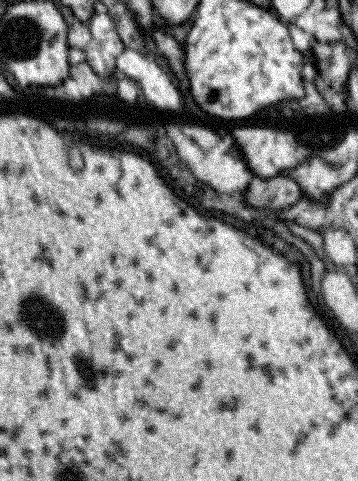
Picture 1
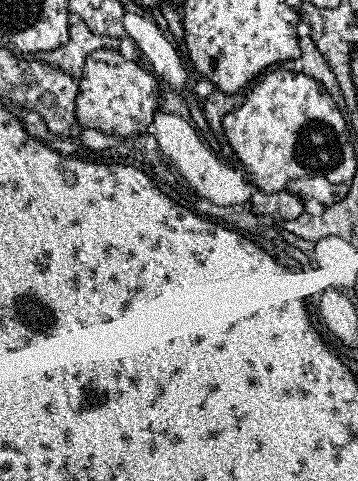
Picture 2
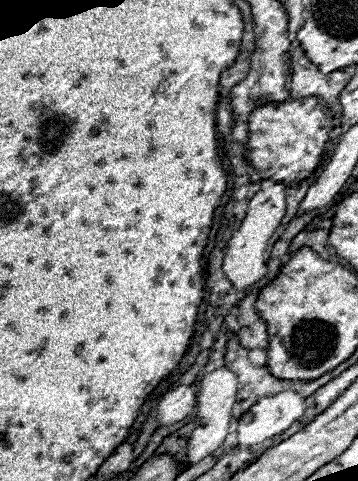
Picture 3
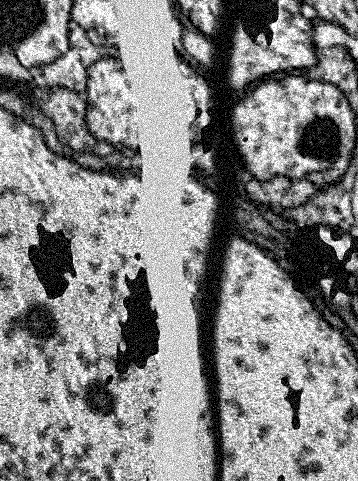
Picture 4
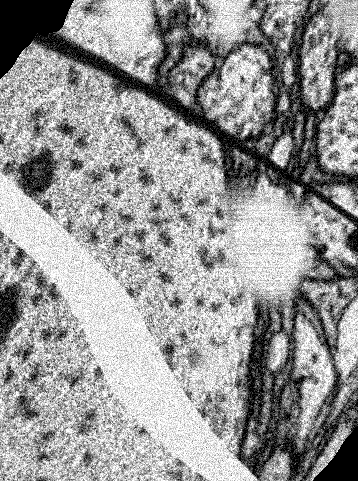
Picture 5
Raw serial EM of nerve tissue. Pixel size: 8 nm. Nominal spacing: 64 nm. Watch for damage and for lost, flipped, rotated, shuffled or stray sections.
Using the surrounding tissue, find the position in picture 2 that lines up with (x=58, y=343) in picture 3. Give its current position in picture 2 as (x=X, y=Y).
(x=239, y=401)

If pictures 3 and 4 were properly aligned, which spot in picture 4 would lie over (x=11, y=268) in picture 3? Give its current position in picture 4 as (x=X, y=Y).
(x=150, y=413)

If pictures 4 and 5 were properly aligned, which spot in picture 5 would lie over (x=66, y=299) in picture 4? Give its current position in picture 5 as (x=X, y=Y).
(x=72, y=176)

